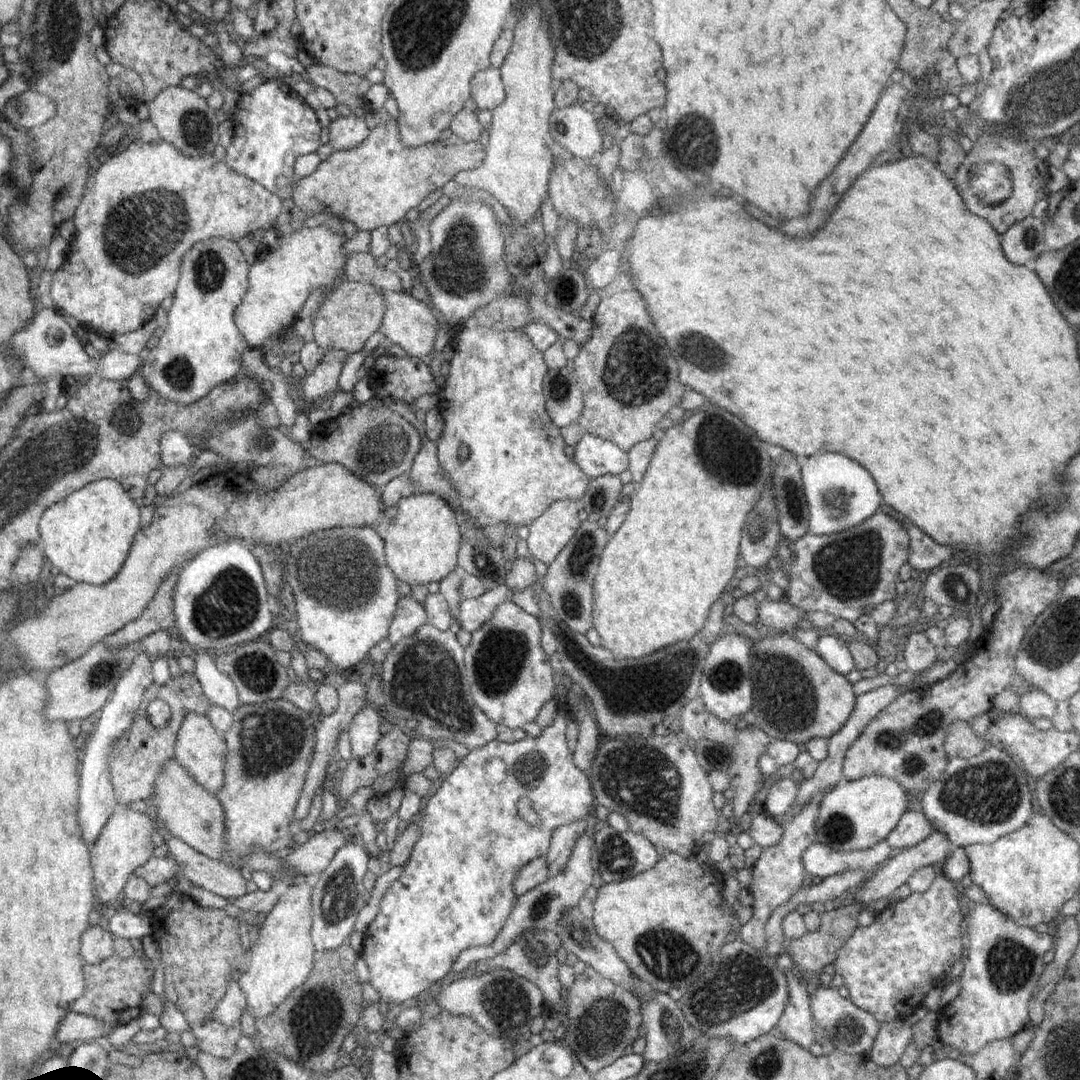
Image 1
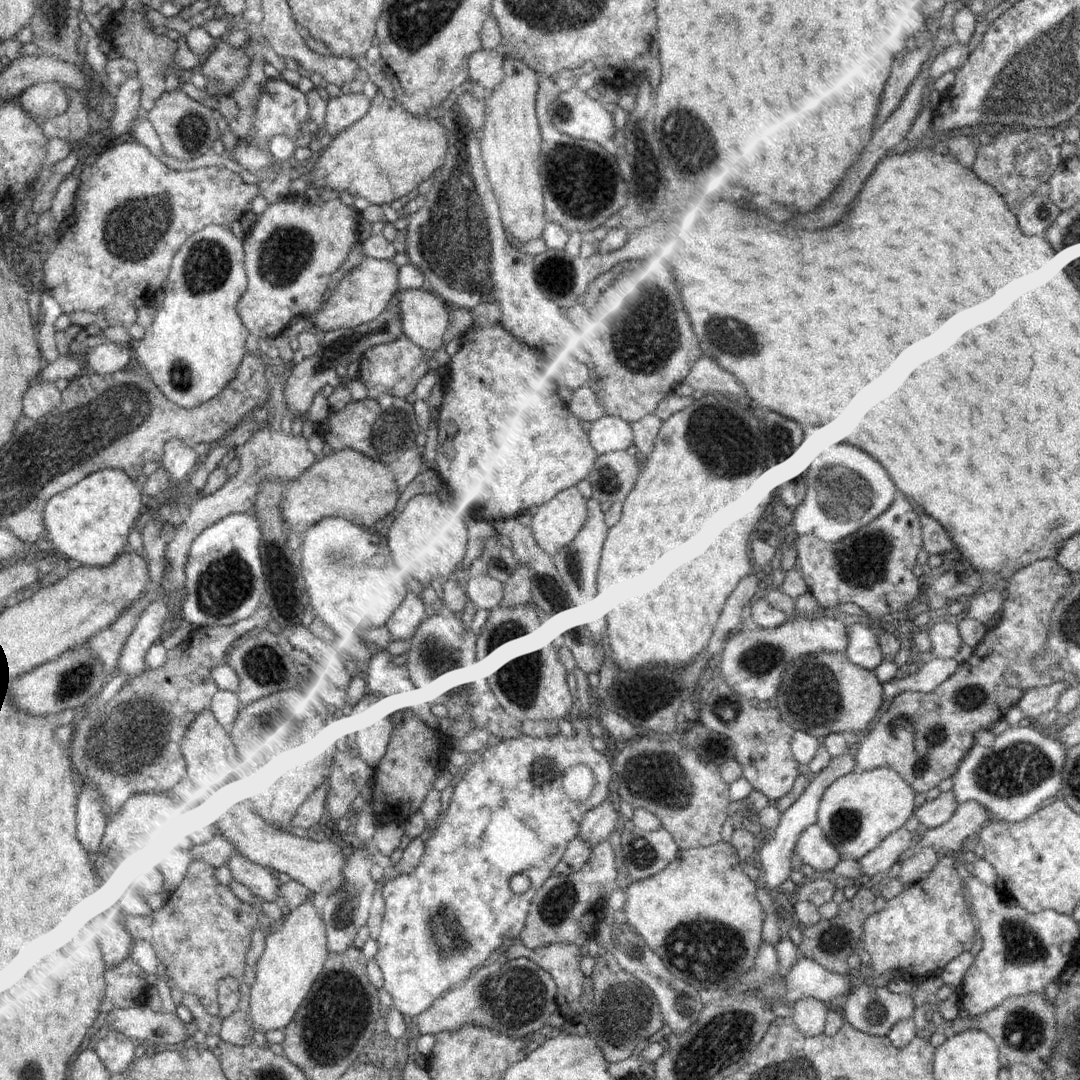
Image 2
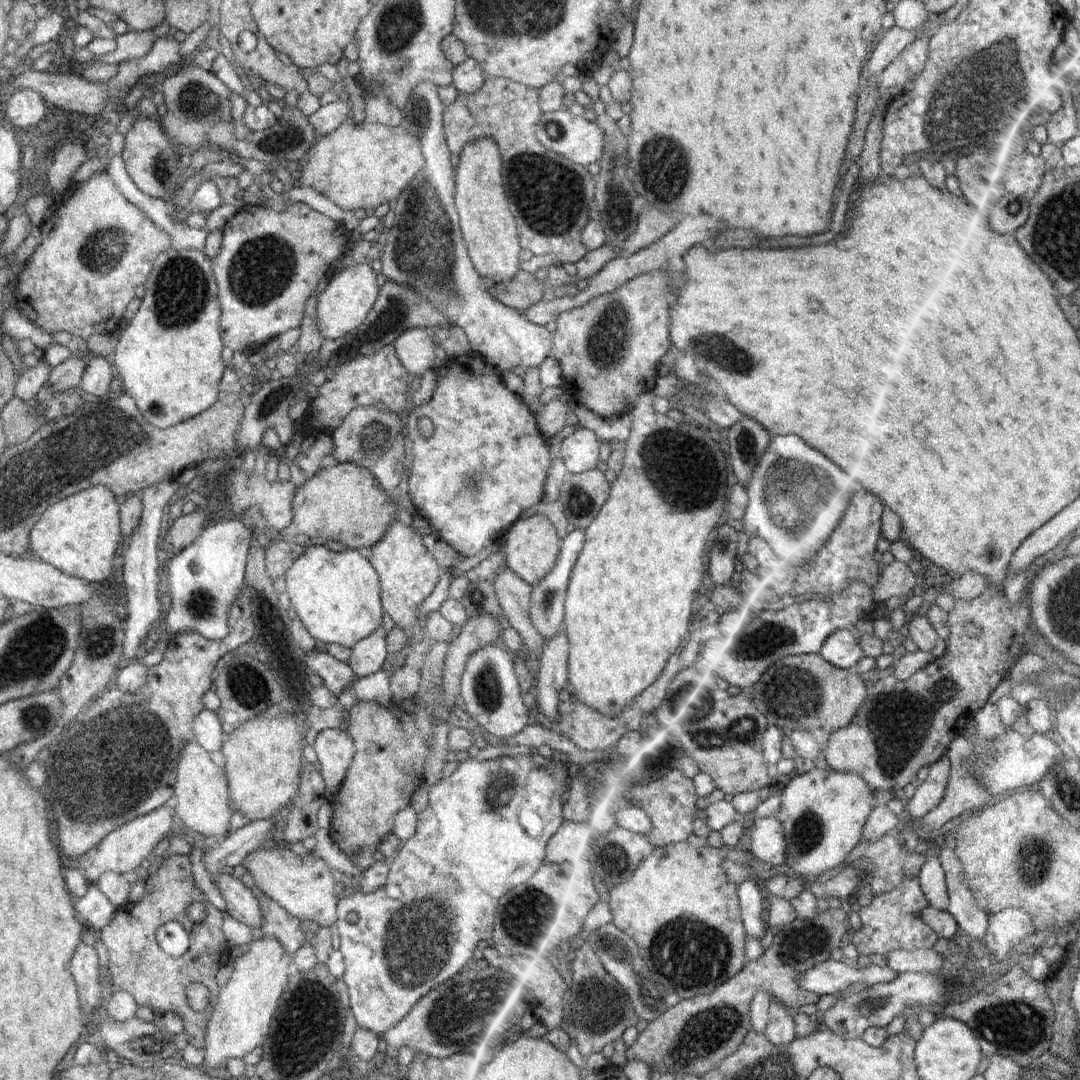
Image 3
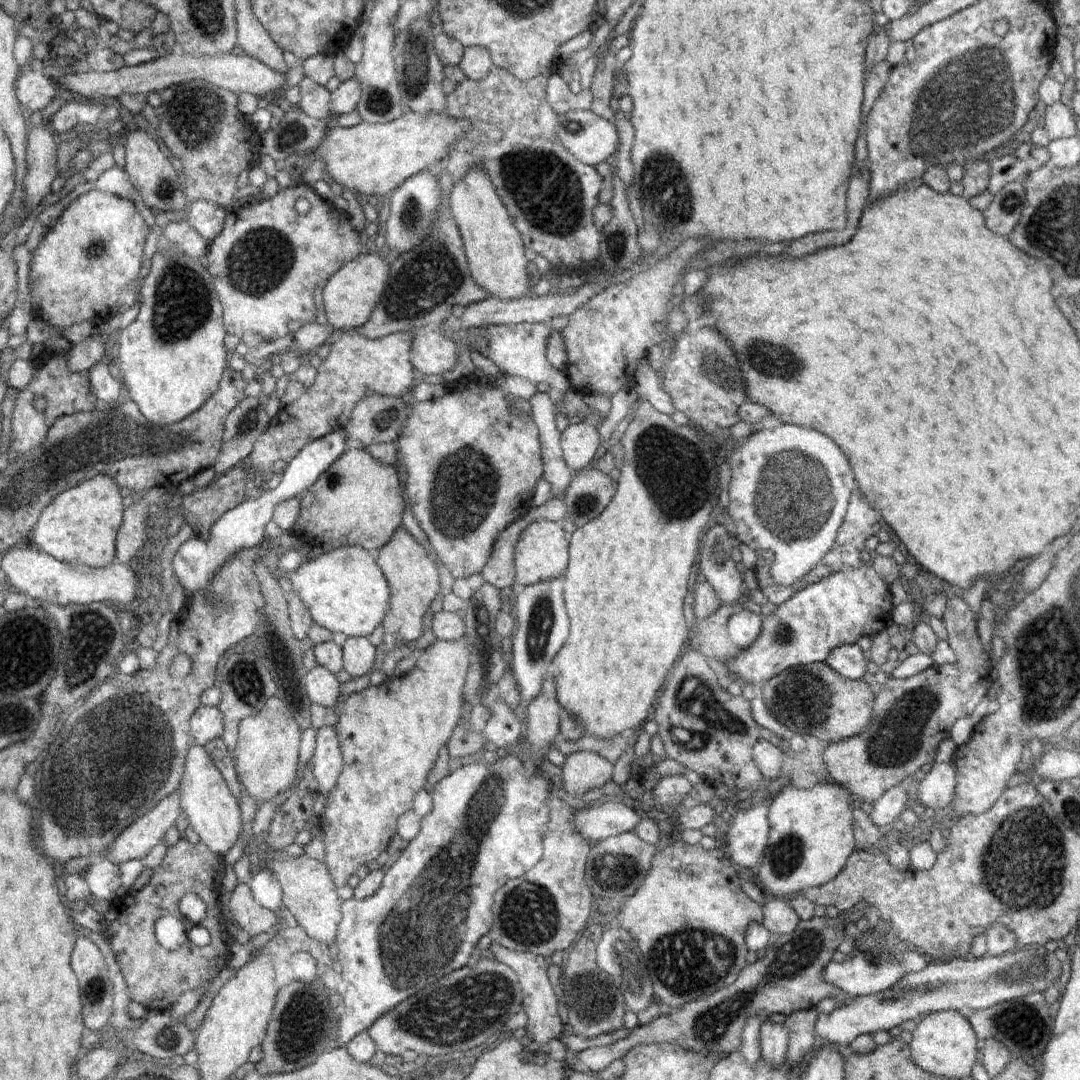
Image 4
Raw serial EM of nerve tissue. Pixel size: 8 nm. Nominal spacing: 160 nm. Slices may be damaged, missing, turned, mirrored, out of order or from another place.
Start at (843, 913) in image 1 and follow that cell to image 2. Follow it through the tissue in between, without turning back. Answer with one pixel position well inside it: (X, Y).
(829, 943)

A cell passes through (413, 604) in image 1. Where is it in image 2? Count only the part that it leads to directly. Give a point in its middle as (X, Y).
(406, 619)

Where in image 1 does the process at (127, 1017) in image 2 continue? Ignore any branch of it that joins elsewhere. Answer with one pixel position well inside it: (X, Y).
(76, 1027)

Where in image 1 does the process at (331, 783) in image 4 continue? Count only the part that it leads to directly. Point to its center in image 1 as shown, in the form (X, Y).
(365, 731)

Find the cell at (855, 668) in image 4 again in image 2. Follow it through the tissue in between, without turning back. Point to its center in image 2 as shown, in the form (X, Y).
(863, 649)

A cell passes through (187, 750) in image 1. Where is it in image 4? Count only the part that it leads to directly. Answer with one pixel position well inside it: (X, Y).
(214, 814)

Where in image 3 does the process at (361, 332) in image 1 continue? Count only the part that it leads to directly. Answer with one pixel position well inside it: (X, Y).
(346, 300)

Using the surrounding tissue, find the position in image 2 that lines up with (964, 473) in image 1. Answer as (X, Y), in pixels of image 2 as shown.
(984, 465)

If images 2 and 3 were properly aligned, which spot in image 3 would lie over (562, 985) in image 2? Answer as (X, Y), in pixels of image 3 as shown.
(538, 986)

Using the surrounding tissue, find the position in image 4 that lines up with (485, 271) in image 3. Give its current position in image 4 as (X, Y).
(487, 268)

